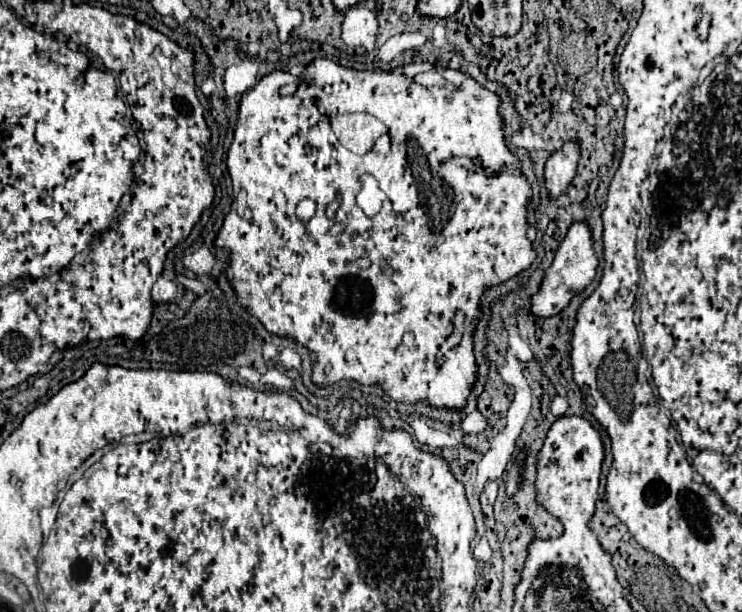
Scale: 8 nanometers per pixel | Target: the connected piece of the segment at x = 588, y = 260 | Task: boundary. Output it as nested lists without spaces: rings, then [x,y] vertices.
[[[574,223],[568,229],[560,247],[556,249],[552,265],[544,271],[544,279],[542,279],[542,285],[540,285],[538,293],[532,295],[532,299],[530,299],[530,313],[534,317],[544,317],[544,319],[552,317],[552,315],[558,315],[570,303],[570,299],[576,293],[580,293],[594,279],[596,267],[598,267],[598,259],[594,255],[590,229],[584,223]]]

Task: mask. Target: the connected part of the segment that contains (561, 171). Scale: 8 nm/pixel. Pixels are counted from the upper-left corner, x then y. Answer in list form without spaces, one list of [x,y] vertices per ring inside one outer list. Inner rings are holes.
[[[570,141],[546,161],[544,179],[546,179],[546,189],[550,199],[556,199],[558,195],[562,195],[570,185],[570,181],[576,175],[578,157],[580,157],[580,149],[574,141]]]

